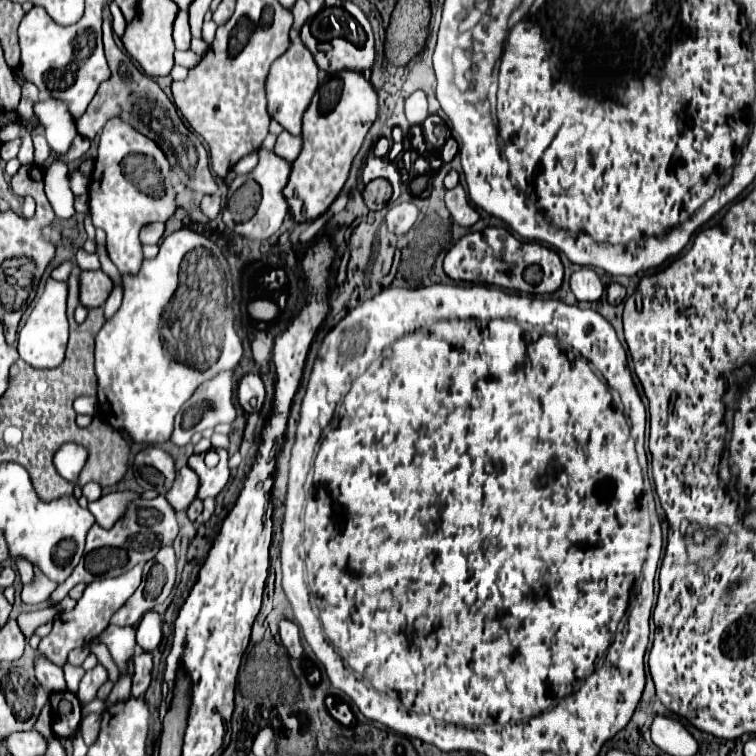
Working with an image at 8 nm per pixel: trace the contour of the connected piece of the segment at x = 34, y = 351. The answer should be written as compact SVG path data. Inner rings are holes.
M48 279L43 295L39 297L35 309L31 311L25 327L19 331L19 357L37 369L51 369L61 365L69 338L69 322L67 319L67 281Z

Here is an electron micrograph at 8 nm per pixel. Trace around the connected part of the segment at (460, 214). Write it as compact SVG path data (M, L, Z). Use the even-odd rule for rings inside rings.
M457 185L455 189L445 193L445 205L453 217L453 221L461 227L471 227L473 223L477 223L479 213L475 211L475 207L469 203L467 193L461 185Z

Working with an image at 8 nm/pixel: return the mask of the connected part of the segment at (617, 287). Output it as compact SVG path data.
M611 283L607 289L607 301L611 305L619 305L625 299L625 287L621 283Z

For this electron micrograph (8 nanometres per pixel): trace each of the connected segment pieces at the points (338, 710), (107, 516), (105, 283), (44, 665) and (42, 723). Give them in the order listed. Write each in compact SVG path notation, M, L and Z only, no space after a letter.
M328 696L325 699L325 705L330 713L330 715L342 725L349 727L355 722L355 716L350 709L350 707L344 702L338 702L332 704L332 697Z
M115 491L101 495L97 501L89 503L89 511L95 515L97 525L103 529L113 527L127 511L129 503L135 499L153 499L157 493L155 491L145 491L145 493L135 493L135 491Z
M101 269L81 273L81 303L85 307L101 307L111 291L113 281Z
M39 657L35 661L35 675L37 675L37 681L49 691L49 693L63 693L67 691L67 683L65 683L65 675L63 675L63 669L53 665L51 661Z
M49 703L43 707L43 711L41 711L41 715L39 715L37 723L35 723L35 729L39 729L45 739L53 739L53 731L51 731L51 705Z

